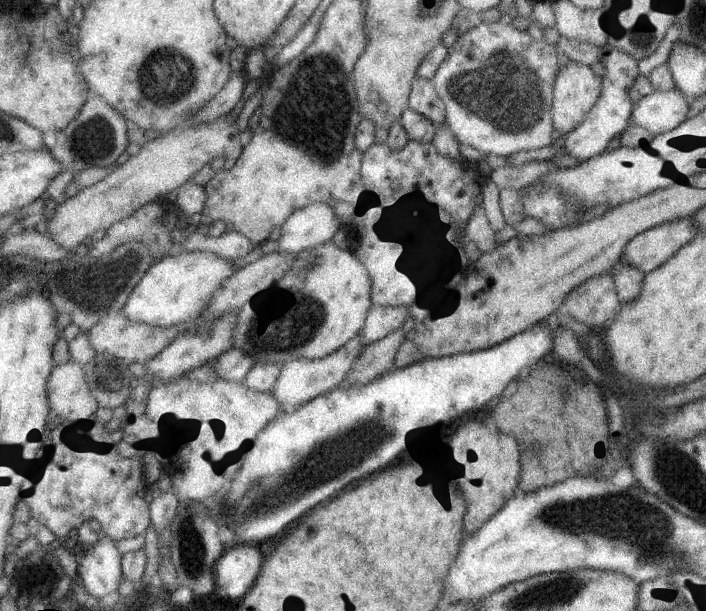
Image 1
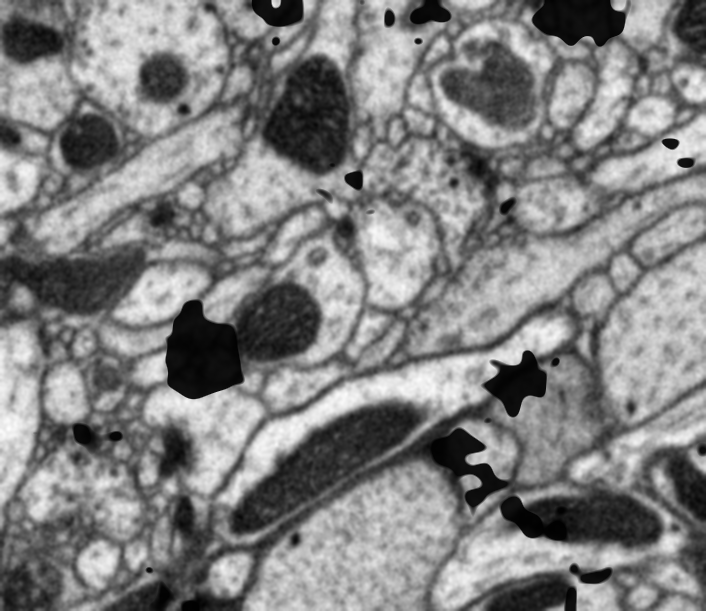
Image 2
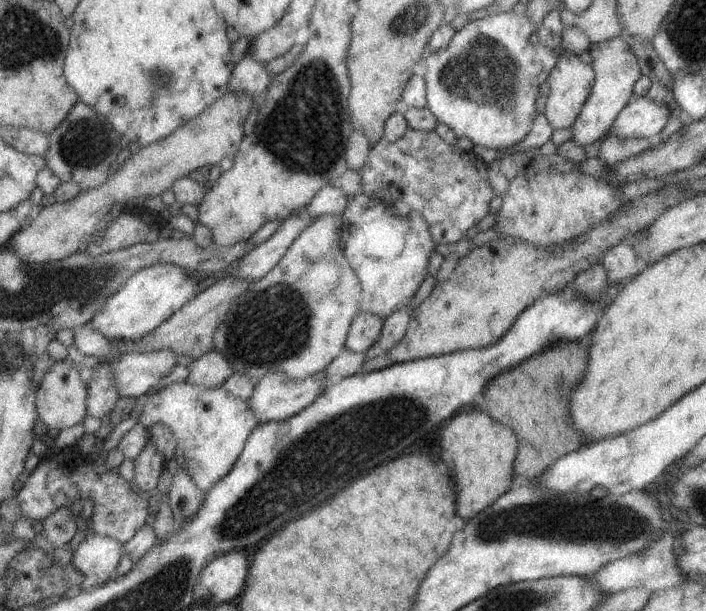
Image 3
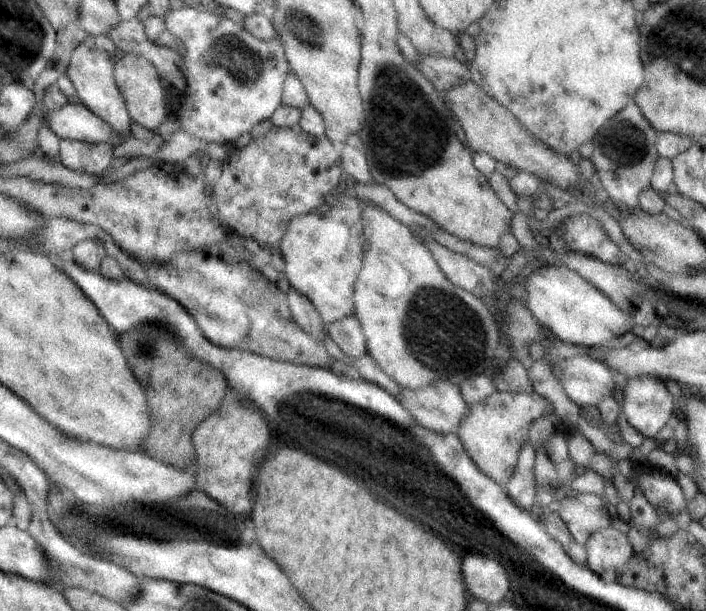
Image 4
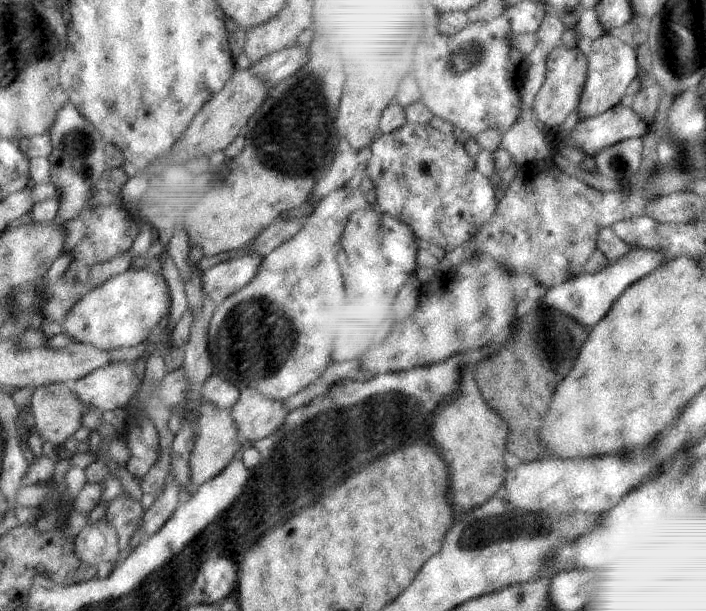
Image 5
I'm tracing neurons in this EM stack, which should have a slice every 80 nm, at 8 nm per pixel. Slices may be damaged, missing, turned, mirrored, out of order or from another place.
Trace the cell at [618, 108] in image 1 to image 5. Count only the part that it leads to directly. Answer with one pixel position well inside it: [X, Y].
[612, 66]

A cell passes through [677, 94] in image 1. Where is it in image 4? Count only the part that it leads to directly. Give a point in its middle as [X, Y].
[74, 122]

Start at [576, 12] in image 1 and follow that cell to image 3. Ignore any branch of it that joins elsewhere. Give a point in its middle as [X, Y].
[599, 22]

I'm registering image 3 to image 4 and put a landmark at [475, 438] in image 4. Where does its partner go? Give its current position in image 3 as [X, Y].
[230, 438]

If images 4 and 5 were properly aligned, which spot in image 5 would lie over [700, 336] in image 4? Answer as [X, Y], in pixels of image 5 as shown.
[5, 336]

